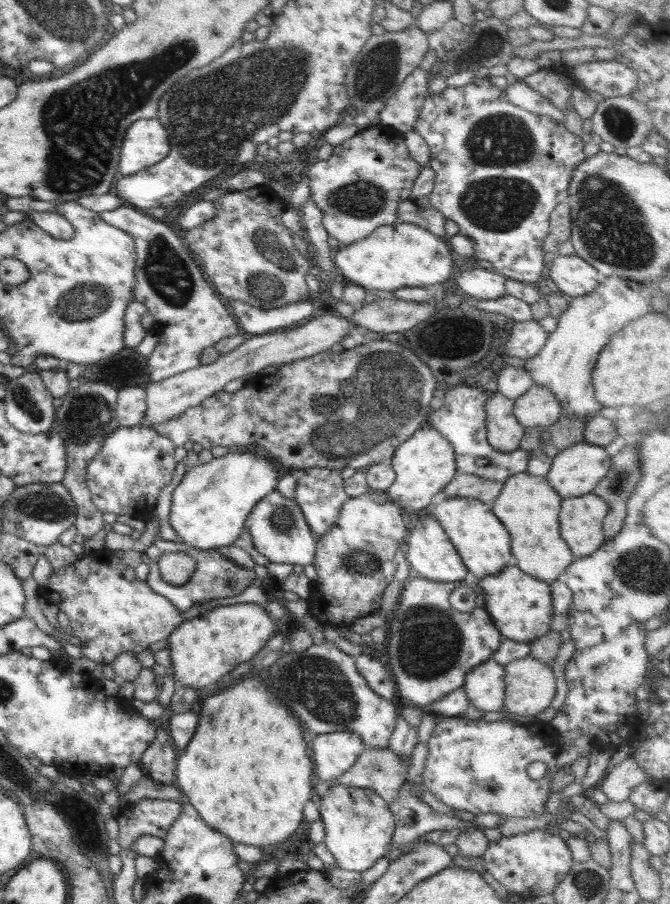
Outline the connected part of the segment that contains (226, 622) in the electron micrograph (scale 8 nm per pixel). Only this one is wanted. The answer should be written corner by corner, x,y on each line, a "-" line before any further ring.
236,603
220,605
204,611
200,616
183,622
167,640
170,653
169,669
175,682
200,690
204,686
214,685
222,676
231,672
240,664
253,659
254,655
277,633
274,620
269,612
256,603

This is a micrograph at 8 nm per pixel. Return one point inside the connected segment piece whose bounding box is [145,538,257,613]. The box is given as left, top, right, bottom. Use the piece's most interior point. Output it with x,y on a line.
216,576

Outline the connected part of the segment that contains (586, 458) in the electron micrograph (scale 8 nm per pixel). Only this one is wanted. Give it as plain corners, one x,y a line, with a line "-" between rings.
584,441
571,444
564,450
558,451
545,478
562,499
576,498
593,493
596,484
606,477
610,467
611,457
606,453
606,449

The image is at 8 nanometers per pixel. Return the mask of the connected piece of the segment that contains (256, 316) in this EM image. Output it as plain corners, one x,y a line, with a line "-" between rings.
228,299
228,302
232,306
233,316
242,332
254,335
263,335
294,327
298,322
312,316
312,312
314,312
314,306
307,300
270,310
259,309
241,300

